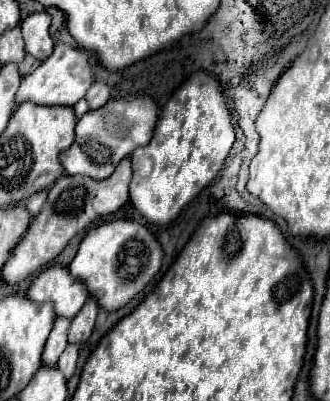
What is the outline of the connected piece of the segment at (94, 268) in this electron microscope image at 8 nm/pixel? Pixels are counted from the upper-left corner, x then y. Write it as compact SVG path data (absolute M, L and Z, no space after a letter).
M112 220L88 230L68 270L74 278L86 284L90 296L98 302L100 308L116 312L126 306L138 292L142 292L146 284L158 274L162 256L164 254L156 236L144 224L132 220Z

